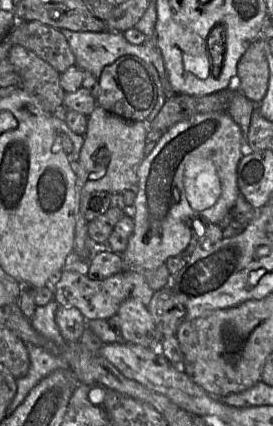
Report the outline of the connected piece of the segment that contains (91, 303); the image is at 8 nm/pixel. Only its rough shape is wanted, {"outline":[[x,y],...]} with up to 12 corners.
{"outline":[[63,270],[51,284],[60,306],[107,320],[122,302],[148,306],[144,273],[92,280]]}

